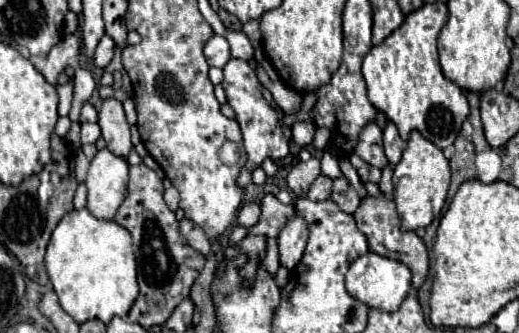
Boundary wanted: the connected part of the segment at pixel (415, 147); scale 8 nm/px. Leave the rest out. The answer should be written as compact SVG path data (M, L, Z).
M413 130L407 148L393 170L393 200L397 204L403 230L425 228L433 222L433 218L441 214L441 206L445 204L449 190L449 178L449 160L443 156L441 148L437 148L433 142L429 142L417 130Z

